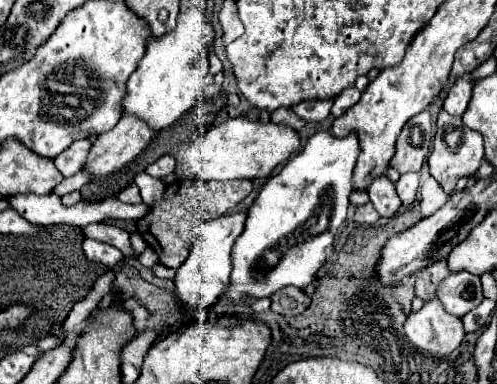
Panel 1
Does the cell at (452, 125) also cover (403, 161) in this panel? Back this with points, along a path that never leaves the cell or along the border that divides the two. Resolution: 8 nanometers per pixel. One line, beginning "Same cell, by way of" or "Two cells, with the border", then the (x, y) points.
Two cells, with the border (427, 160), (427, 157), (429, 157), (429, 153), (431, 153), (431, 145), (433, 145), (433, 139), (435, 136), (434, 118)

